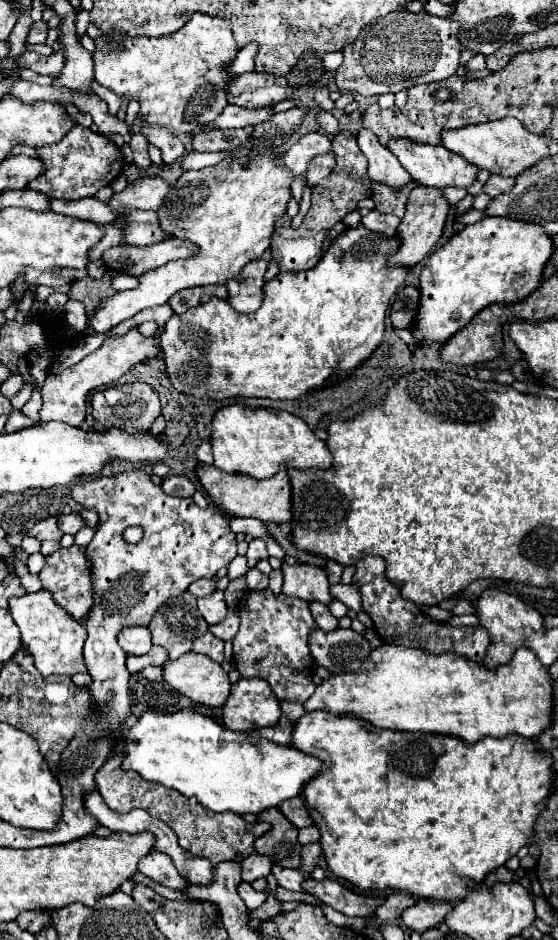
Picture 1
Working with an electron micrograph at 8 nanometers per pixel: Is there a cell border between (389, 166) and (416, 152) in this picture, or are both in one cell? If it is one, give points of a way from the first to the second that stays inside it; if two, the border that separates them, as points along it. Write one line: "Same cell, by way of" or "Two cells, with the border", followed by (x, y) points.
Two cells, with the border (387, 148), (399, 159), (401, 165), (408, 171), (408, 174), (411, 174), (412, 178)

